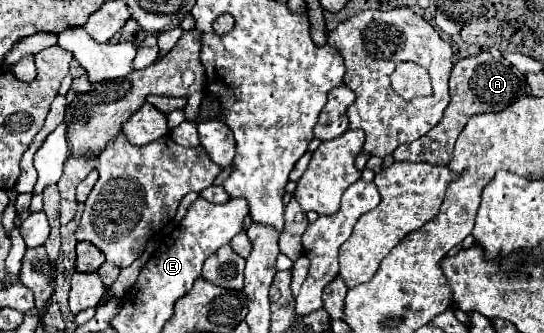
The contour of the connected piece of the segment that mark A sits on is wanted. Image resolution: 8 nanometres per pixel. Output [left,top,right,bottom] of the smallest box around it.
[393,52,525,166]

